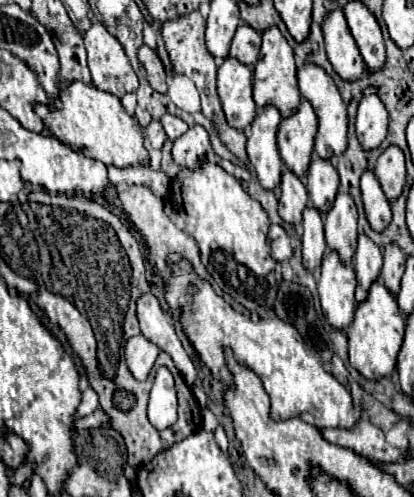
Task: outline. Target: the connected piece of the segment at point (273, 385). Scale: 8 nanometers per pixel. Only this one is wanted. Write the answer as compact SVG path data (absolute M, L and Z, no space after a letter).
M180 259L174 265L168 265L164 269L162 277L164 277L164 299L170 305L170 311L174 315L178 315L178 321L180 321L184 333L188 335L190 345L196 349L200 361L204 361L204 365L212 371L214 379L218 379L224 385L228 385L230 389L234 389L232 373L226 365L226 355L224 355L224 347L228 347L240 365L252 369L260 377L262 385L270 397L270 417L272 419L300 417L302 421L316 425L316 427L346 427L346 429L350 429L356 423L358 413L354 409L350 393L330 373L326 373L322 369L318 353L302 341L302 337L298 335L296 329L292 329L288 323L284 323L280 319L252 321L250 317L234 311L220 295L214 293L212 285L208 281L194 275L194 269L192 269L190 261L186 261L186 259Z

